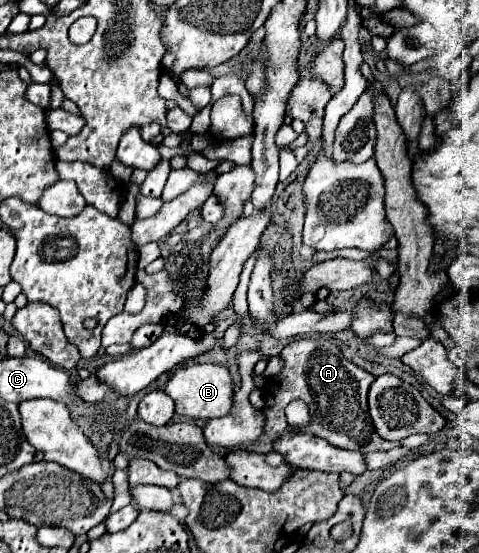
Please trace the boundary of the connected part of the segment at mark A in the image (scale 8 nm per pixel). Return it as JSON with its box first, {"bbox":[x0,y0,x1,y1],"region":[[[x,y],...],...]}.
{"bbox":[253,339,401,455],"region":[[[299,339],[285,345],[281,351],[285,361],[285,369],[267,379],[263,399],[265,399],[265,417],[269,419],[269,427],[265,427],[265,435],[261,435],[261,443],[253,447],[257,453],[271,453],[273,443],[289,433],[289,425],[285,421],[285,407],[293,399],[303,399],[309,405],[313,415],[313,427],[305,427],[305,433],[321,437],[329,441],[333,447],[359,451],[363,455],[373,451],[389,451],[393,447],[401,447],[401,441],[385,441],[371,429],[371,419],[367,413],[367,391],[371,381],[375,379],[365,369],[347,361],[341,349],[325,339]]]}

